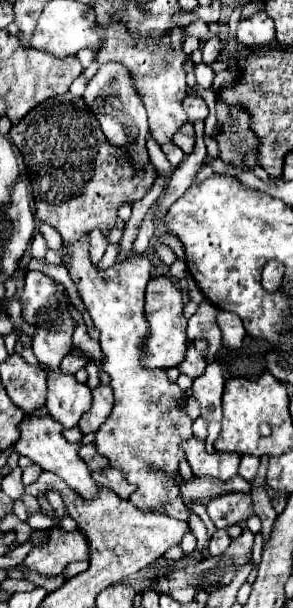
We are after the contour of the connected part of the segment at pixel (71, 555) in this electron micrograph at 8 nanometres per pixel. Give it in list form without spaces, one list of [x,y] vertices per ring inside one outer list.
[[[61,526],[49,528],[49,540],[41,548],[33,548],[23,564],[45,576],[57,576],[69,562],[89,558],[89,540],[80,529],[67,532]]]

